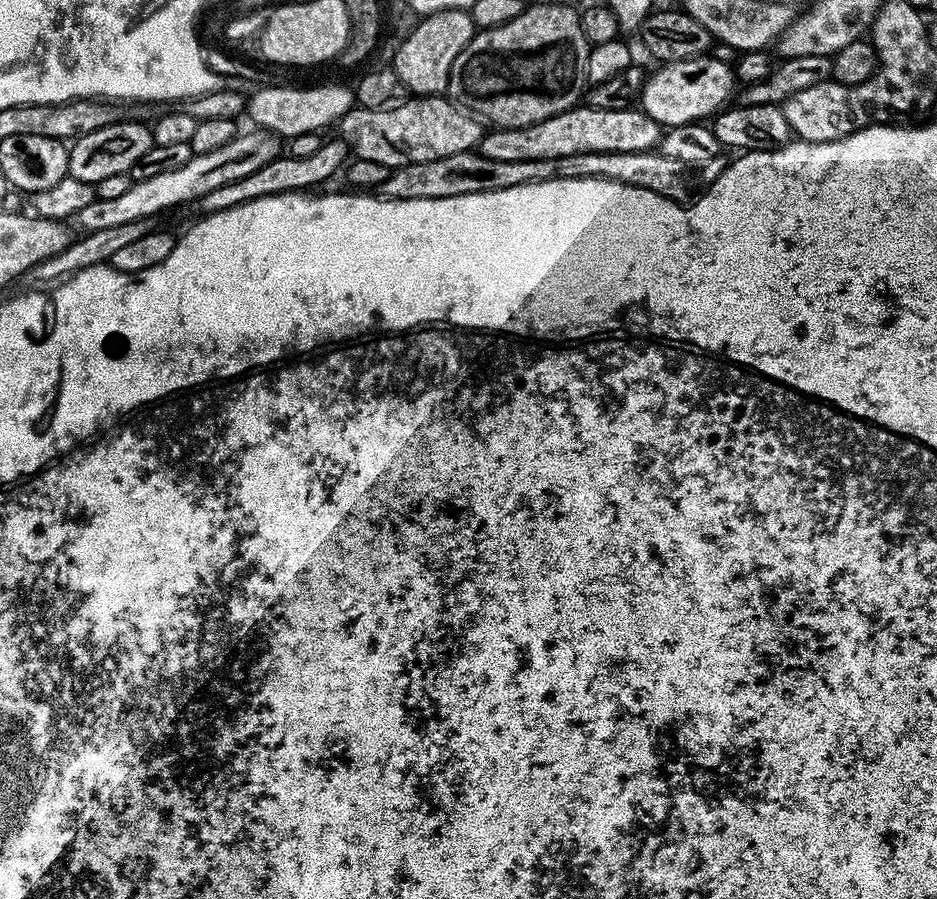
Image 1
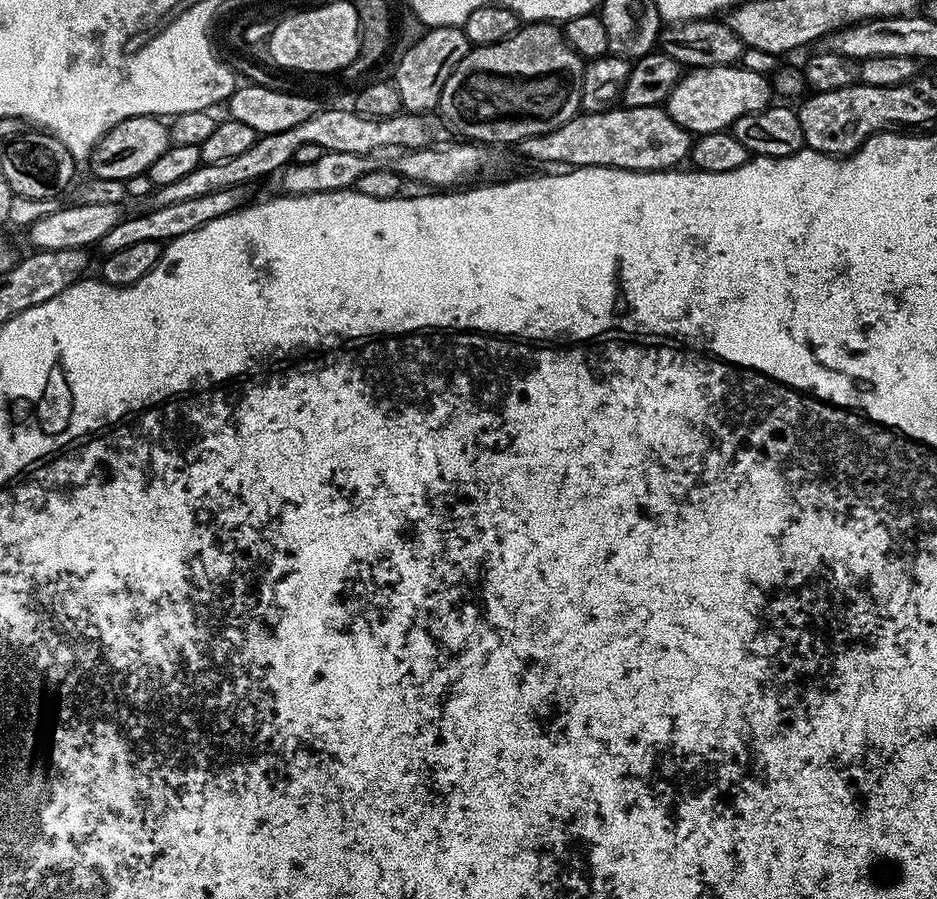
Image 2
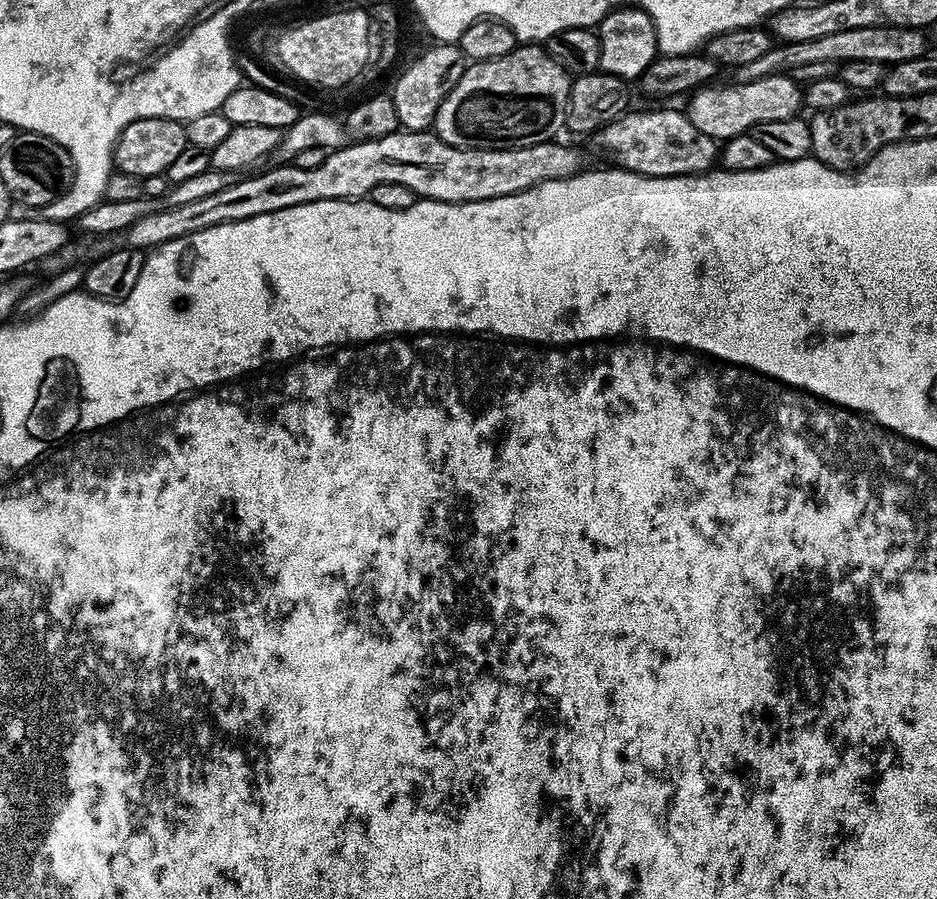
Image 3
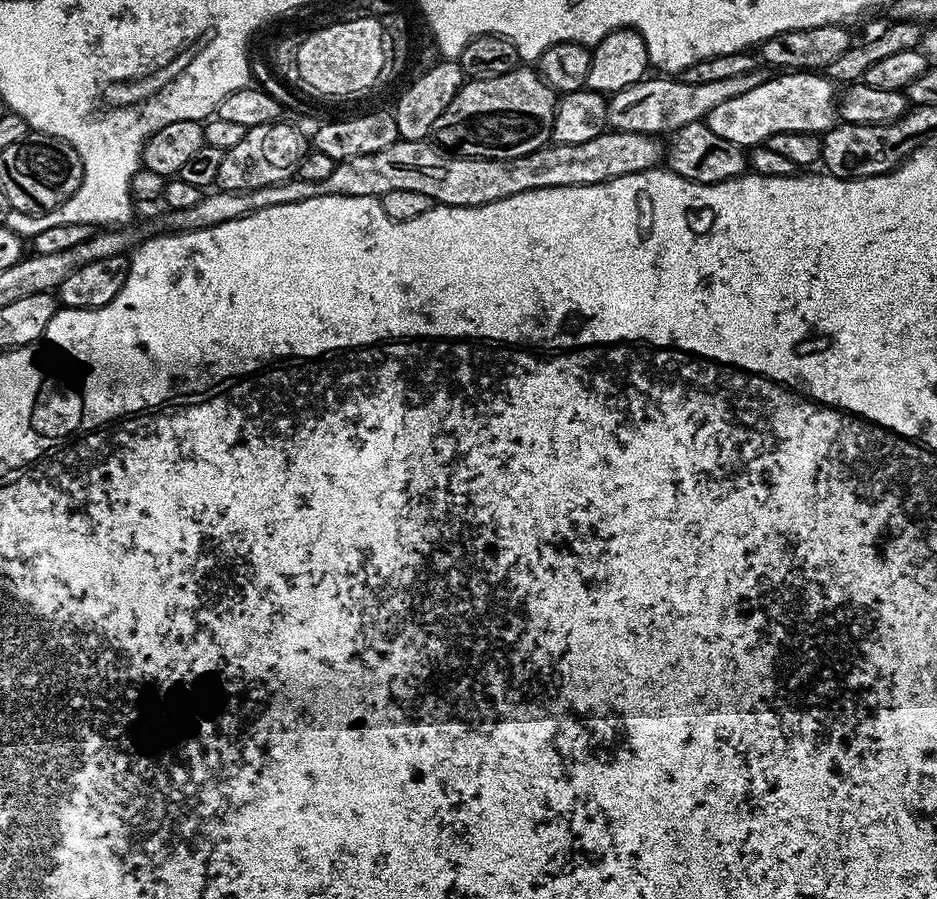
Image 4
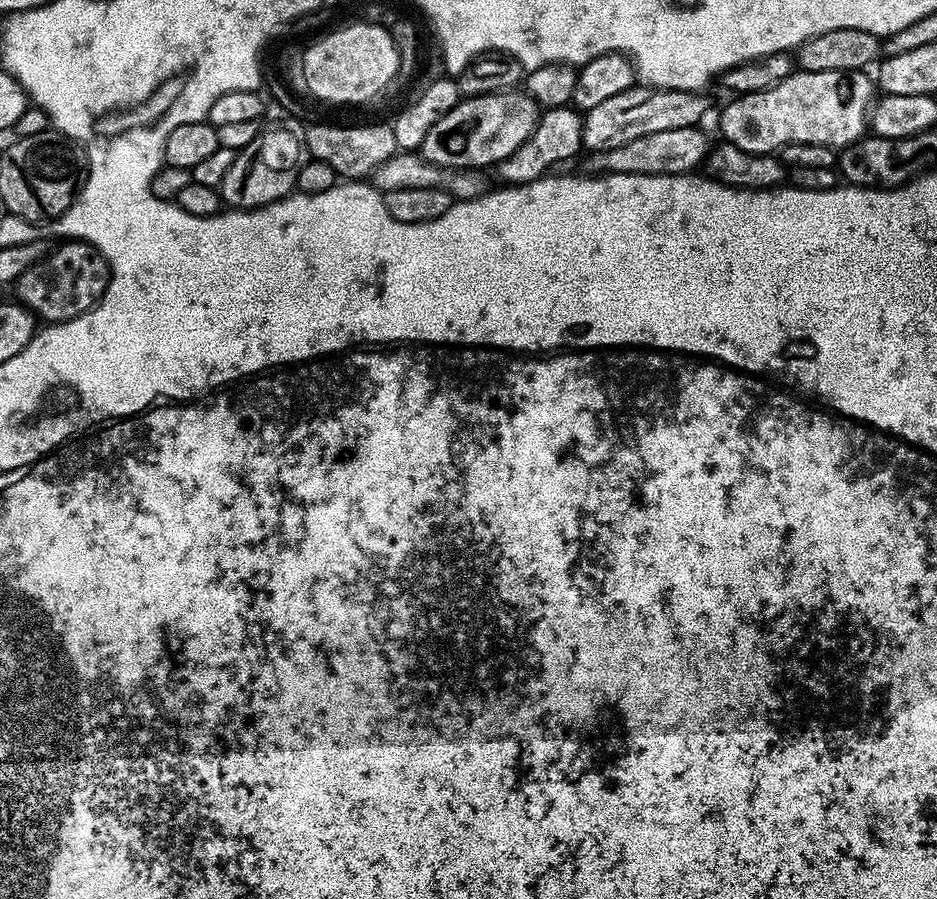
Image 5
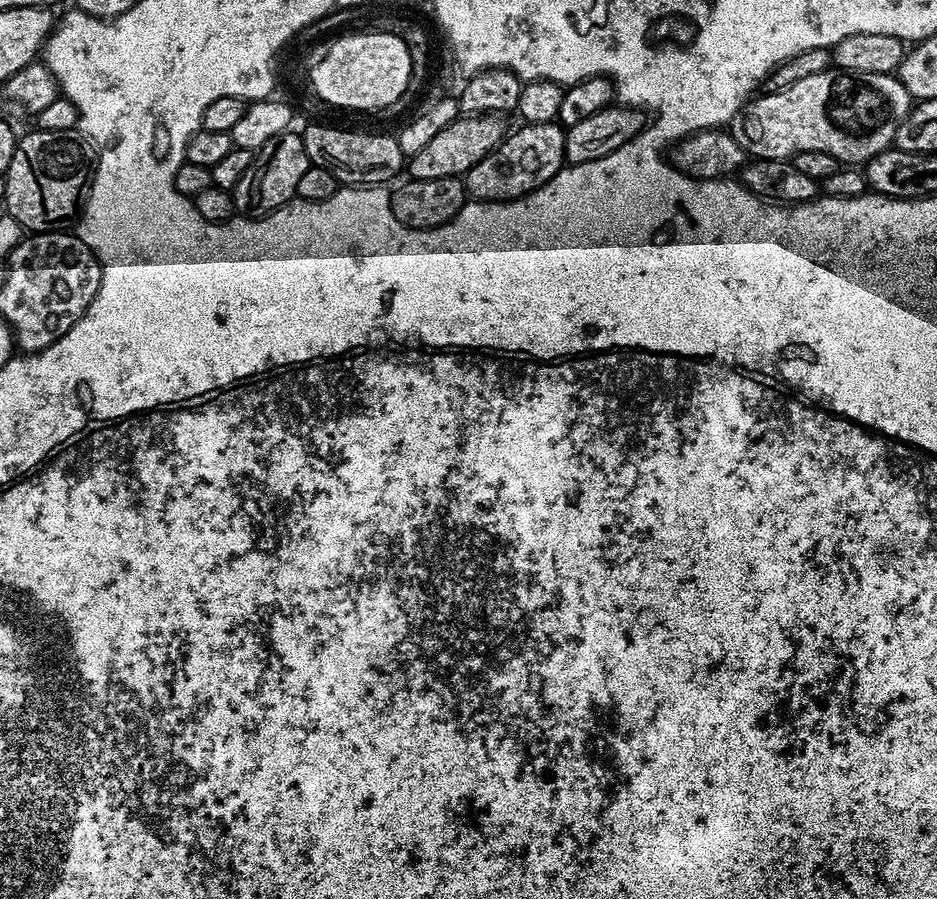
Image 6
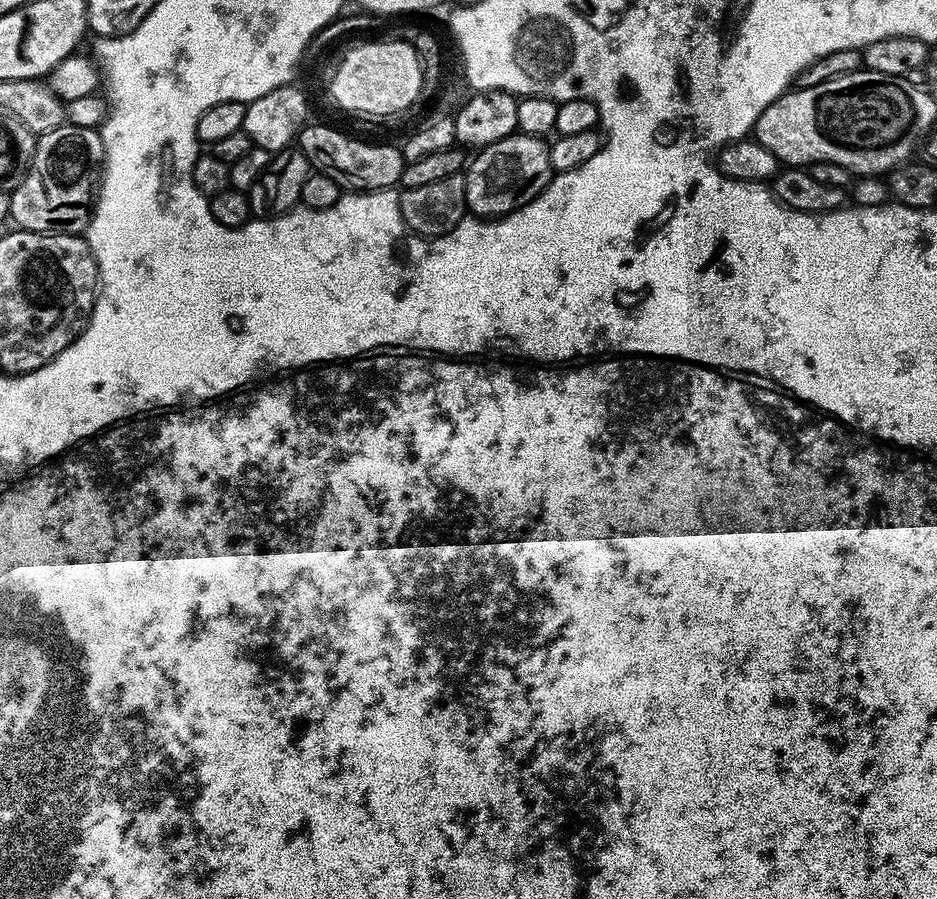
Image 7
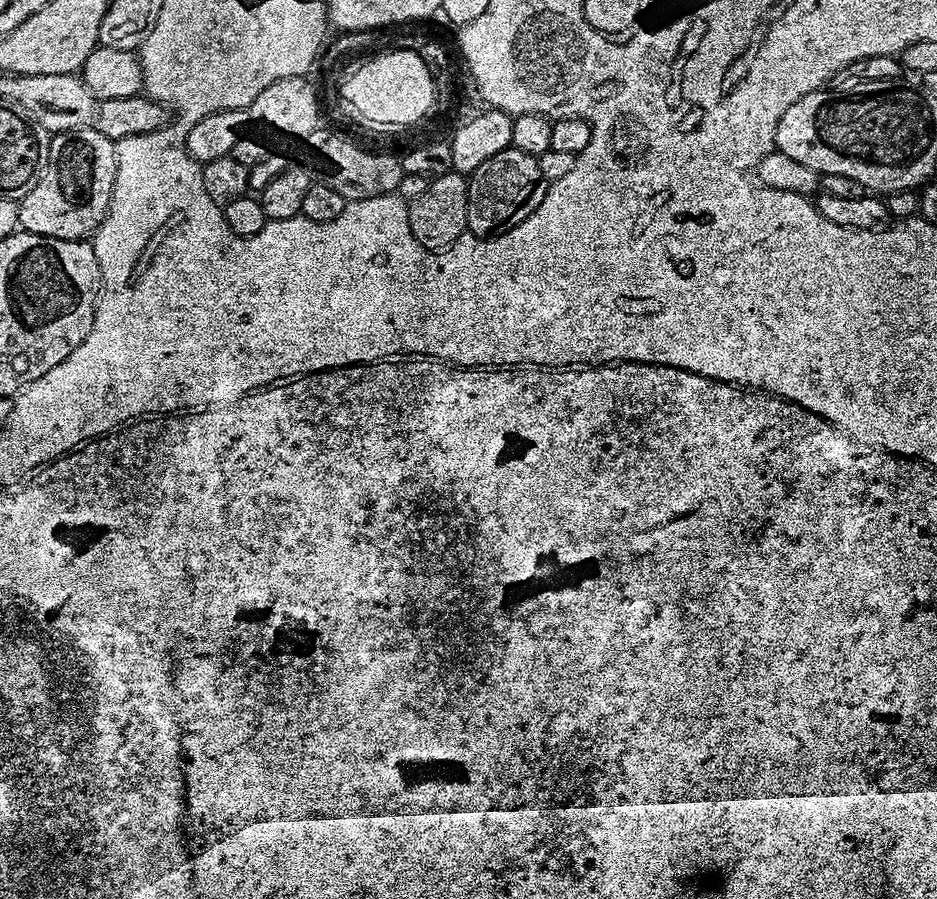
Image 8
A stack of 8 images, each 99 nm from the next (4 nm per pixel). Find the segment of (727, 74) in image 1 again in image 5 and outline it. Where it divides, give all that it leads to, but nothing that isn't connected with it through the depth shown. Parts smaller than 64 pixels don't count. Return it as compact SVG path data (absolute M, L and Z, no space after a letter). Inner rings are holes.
M797 70L782 82L778 82L778 86L774 86L770 90L762 90L761 92L746 94L745 96L737 95L735 98L729 99L732 101L730 101L720 112L720 132L724 135L721 137L723 137L727 143L738 146L747 152L770 152L776 154L788 144L817 144L818 146L830 146L837 150L846 148L849 144L853 144L855 140L864 139L866 133L869 131L870 109L874 103L872 88L874 92L873 77L864 70L858 72L802 72Z

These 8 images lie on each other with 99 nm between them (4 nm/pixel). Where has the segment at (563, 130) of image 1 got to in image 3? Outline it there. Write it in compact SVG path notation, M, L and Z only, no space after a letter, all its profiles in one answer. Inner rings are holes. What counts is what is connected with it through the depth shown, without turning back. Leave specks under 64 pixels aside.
M652 108L649 112L635 112L629 110L624 113L618 120L612 120L604 128L599 128L594 134L596 144L608 156L613 156L615 163L623 168L625 172L637 172L639 176L653 176L654 178L670 178L671 176L703 176L705 172L713 171L717 167L718 157L721 145L714 138L710 138L710 134L702 134L702 130L698 130L698 126L694 126L694 122L690 122L687 111L676 108Z

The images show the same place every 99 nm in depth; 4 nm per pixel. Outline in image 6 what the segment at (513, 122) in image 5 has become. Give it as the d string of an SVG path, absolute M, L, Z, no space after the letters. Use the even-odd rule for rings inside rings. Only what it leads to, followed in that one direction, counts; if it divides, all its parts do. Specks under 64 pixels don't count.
M489 114L486 116L461 115L446 130L438 130L418 154L414 154L407 161L406 172L411 179L422 178L446 178L447 176L463 177L479 160L486 154L490 154L506 135L506 127L499 115Z

